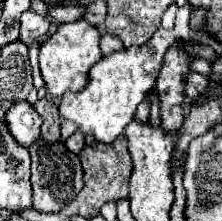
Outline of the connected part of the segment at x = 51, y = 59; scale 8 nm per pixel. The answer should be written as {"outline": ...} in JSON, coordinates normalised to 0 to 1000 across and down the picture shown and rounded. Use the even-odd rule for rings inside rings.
{"outline":[[[383,86],[329,104],[275,104],[257,140],[176,213],[176,303],[212,412],[239,439],[275,439],[293,412],[365,412],[392,376],[392,330],[464,249],[446,222],[446,131]]]}

